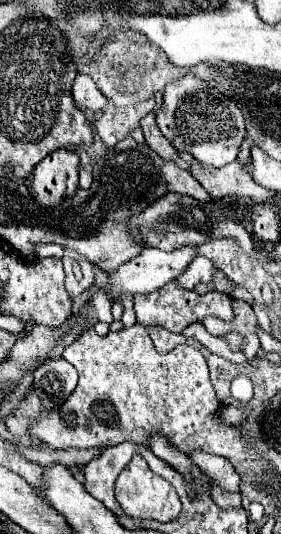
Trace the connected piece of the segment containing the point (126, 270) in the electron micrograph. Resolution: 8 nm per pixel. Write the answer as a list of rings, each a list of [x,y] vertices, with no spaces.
[[[183,246],[173,252],[163,252],[157,248],[143,248],[143,252],[129,262],[121,264],[115,272],[105,272],[109,276],[109,294],[113,300],[119,300],[121,296],[135,296],[135,294],[149,294],[155,292],[155,288],[161,288],[163,284],[175,280],[187,264],[195,258],[195,246]]]

